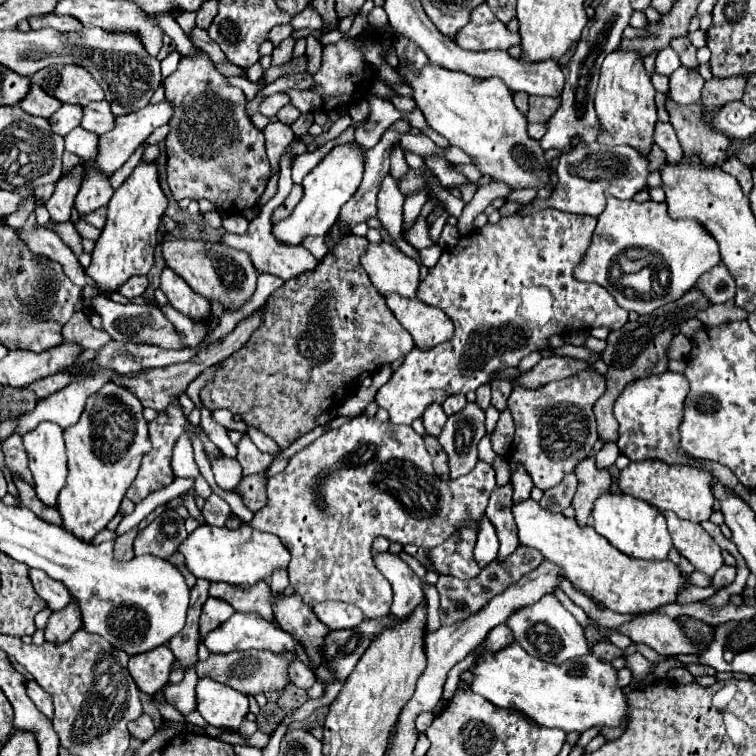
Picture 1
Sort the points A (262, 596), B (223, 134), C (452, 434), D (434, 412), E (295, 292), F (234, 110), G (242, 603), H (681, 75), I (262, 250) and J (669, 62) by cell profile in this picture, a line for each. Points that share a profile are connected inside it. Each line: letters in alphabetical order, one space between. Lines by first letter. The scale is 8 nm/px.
A G
B F
C
D
E
H
I
J

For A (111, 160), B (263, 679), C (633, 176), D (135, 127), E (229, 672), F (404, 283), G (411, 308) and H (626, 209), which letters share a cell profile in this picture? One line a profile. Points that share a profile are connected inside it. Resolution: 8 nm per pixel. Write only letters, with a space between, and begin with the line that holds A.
A D
B E
C
F
G
H

